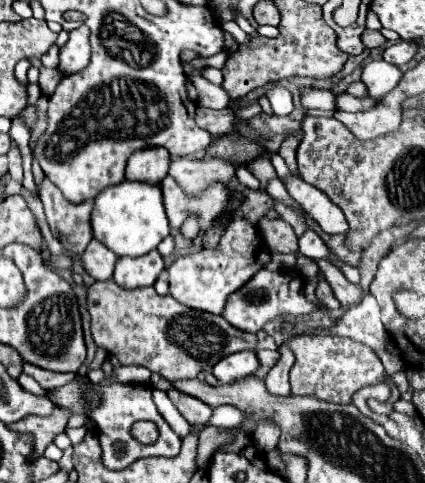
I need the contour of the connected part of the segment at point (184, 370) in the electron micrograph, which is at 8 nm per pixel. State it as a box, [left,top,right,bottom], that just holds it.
[88,280,256,380]

